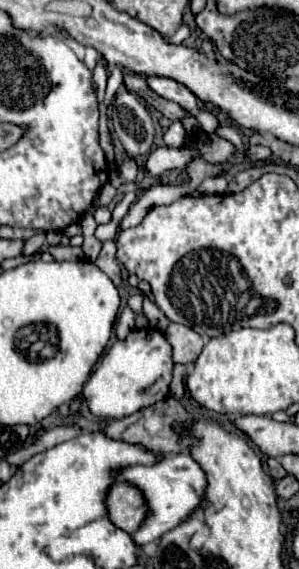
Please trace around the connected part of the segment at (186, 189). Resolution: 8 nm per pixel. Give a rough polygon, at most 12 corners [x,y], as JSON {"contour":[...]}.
{"contour":[[192,167],[192,179],[178,185],[150,187],[120,221],[132,227],[156,205],[168,205],[194,193],[206,169]]}

